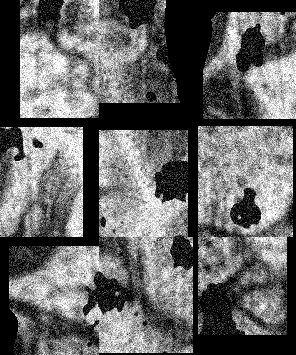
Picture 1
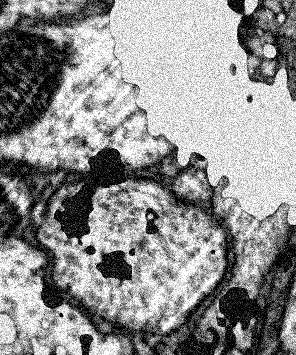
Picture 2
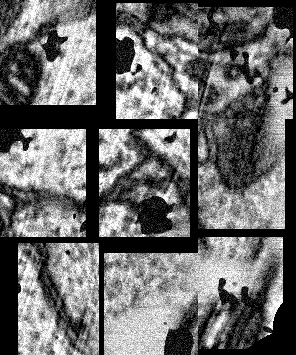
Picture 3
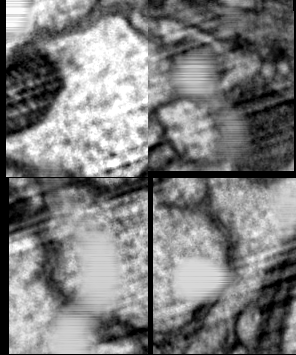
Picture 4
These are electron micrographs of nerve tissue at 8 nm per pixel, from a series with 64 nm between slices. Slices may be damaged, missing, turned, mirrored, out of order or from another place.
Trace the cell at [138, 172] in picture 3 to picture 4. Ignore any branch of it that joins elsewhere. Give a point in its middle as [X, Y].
[163, 153]

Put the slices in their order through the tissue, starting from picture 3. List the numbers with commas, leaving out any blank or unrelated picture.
3, 1, 4, 2

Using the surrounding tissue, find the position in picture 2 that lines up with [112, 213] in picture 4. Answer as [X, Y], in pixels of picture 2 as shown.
[99, 201]

